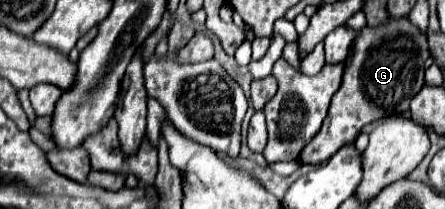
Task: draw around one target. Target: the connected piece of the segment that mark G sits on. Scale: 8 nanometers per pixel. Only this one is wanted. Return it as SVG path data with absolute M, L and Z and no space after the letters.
M391 18L377 28L365 26L363 36L359 36L359 40L355 40L351 48L343 84L331 100L329 114L323 120L323 128L303 148L303 152L297 158L299 164L323 164L341 146L355 142L363 126L393 114L407 112L409 102L423 86L427 58L427 38L407 18Z

